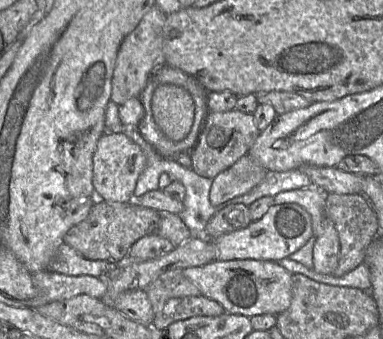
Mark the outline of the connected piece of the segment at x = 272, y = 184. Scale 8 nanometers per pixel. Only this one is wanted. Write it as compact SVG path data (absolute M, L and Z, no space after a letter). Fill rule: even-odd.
M299 169L288 171L267 170L263 180L248 193L230 199L231 204L252 204L265 196L274 197L276 194L293 189L313 187L309 177Z

